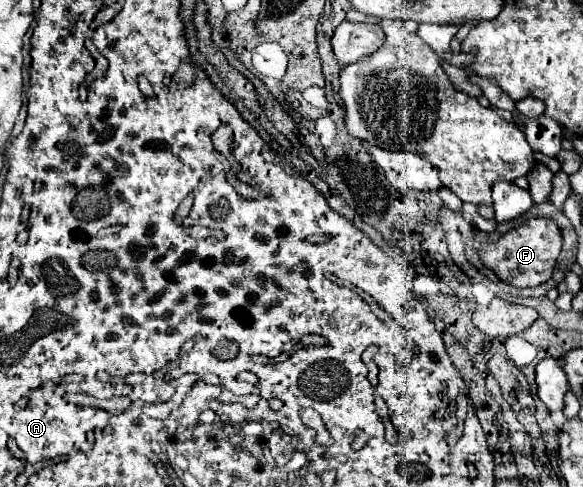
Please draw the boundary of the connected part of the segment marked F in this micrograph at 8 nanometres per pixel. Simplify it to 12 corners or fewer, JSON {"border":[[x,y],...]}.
{"border":[[528,219],[480,257],[518,289],[550,279],[562,249],[550,219]]}

